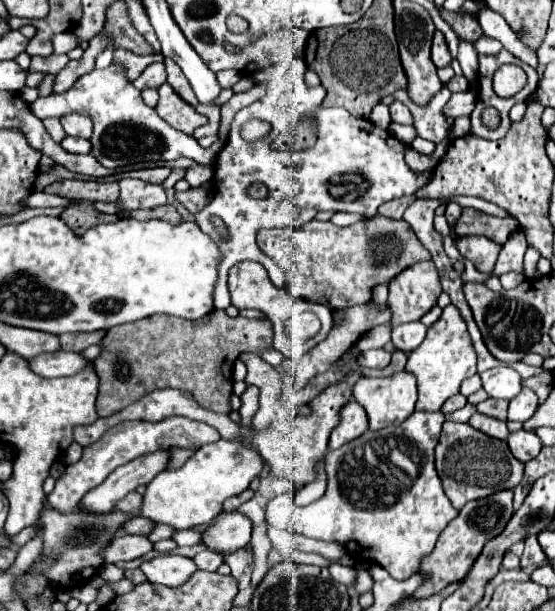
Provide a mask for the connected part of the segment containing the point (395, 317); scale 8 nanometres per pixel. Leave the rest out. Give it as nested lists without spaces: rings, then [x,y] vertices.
[[[422,261],[404,269],[392,279],[388,289],[392,325],[422,319],[422,315],[426,315],[436,305],[436,299],[442,293],[440,277],[432,261]]]

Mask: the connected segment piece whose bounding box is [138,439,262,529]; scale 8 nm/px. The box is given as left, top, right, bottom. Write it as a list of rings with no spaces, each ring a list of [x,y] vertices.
[[[226,441],[200,447],[180,469],[158,473],[148,485],[142,497],[140,517],[154,519],[156,523],[170,525],[174,529],[194,529],[198,525],[210,525],[222,511],[222,503],[228,497],[240,495],[248,489],[250,481],[262,471],[262,457],[256,449],[248,449],[244,441]]]

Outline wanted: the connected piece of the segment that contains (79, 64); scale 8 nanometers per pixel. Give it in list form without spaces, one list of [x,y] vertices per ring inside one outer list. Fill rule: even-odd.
[[[96,35],[92,41],[90,41],[90,47],[84,51],[82,59],[78,61],[70,61],[58,75],[56,75],[56,81],[54,81],[54,89],[52,93],[64,93],[66,89],[70,89],[80,75],[86,75],[88,71],[94,69],[94,59],[96,55],[104,49],[106,41],[102,35]]]

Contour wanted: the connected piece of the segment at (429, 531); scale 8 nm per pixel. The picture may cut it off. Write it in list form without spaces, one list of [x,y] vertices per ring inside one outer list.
[[[414,411],[412,417],[408,417],[408,421],[404,421],[404,425],[398,425],[396,429],[366,431],[364,435],[342,445],[340,449],[328,451],[326,455],[328,489],[324,497],[320,497],[318,501],[306,507],[298,507],[294,511],[292,531],[298,535],[306,535],[310,539],[336,541],[344,547],[354,545],[346,551],[356,563],[358,561],[378,563],[398,581],[404,581],[410,575],[414,575],[418,571],[420,559],[434,549],[442,529],[458,515],[450,499],[444,495],[442,481],[434,469],[434,447],[440,437],[442,423],[444,423],[444,413]]]

